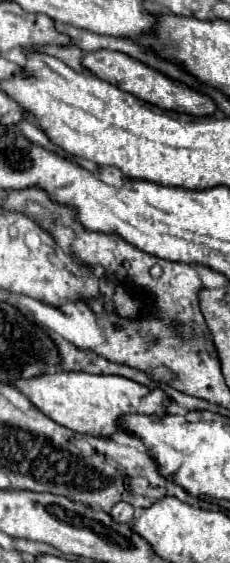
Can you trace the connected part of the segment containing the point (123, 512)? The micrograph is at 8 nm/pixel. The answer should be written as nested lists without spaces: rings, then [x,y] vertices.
[[[118,502],[112,510],[110,516],[114,522],[132,522],[134,518],[134,508],[128,502]]]

